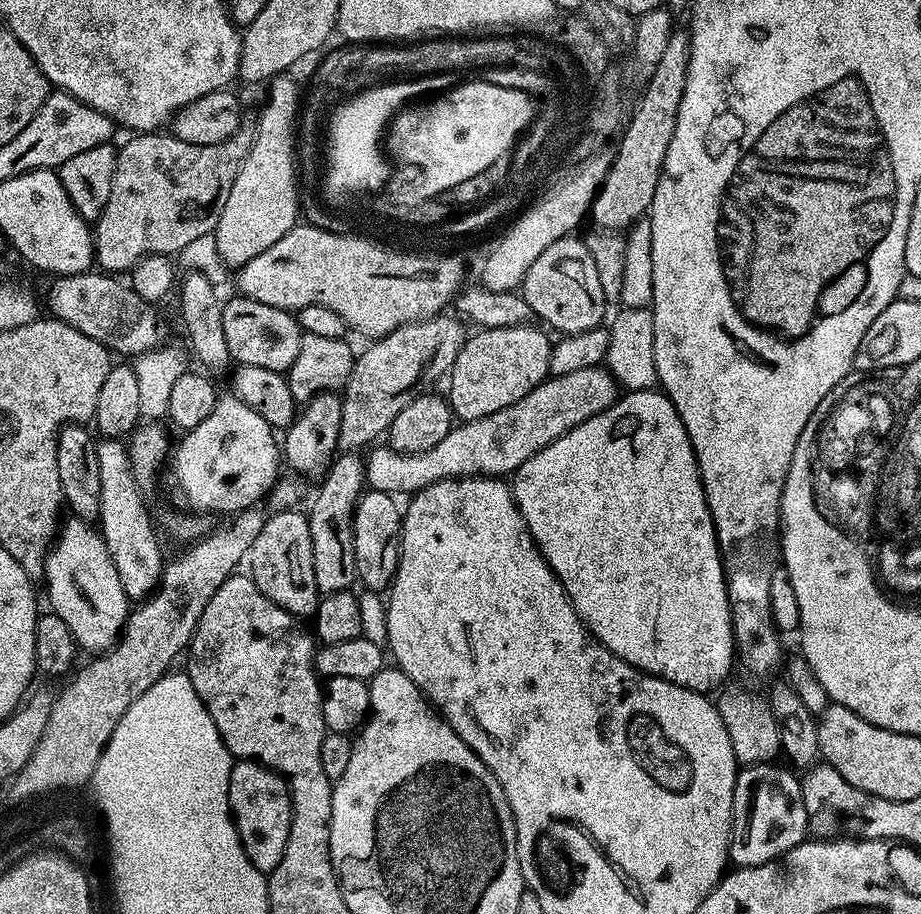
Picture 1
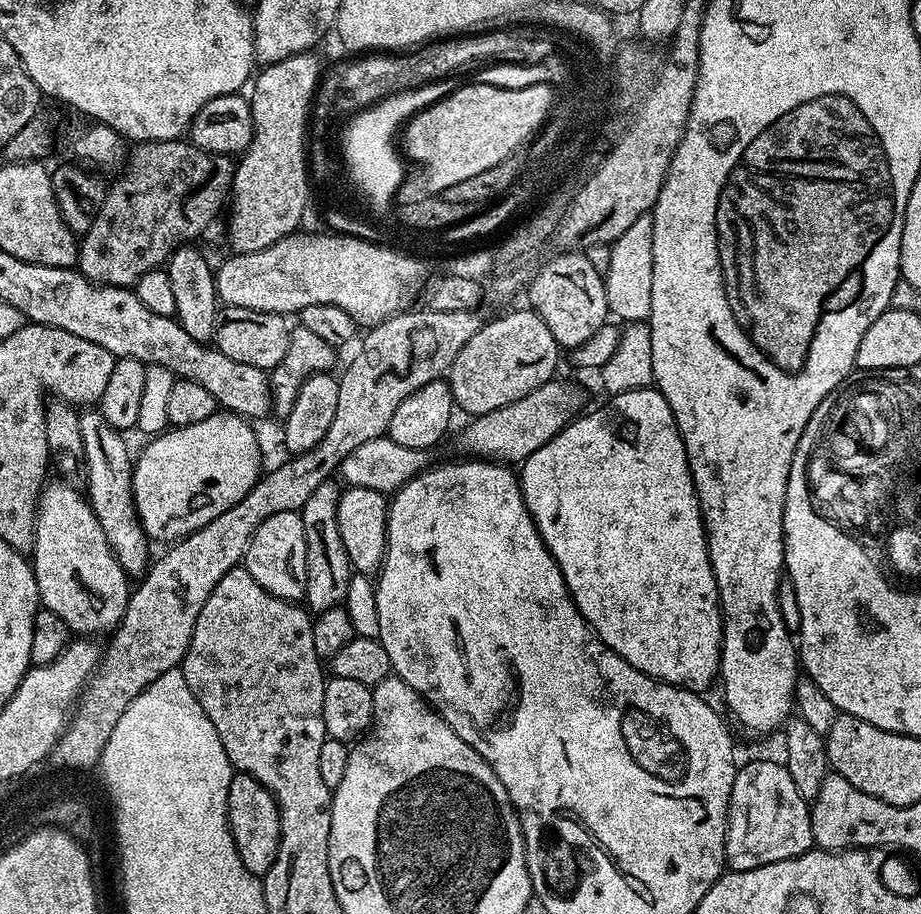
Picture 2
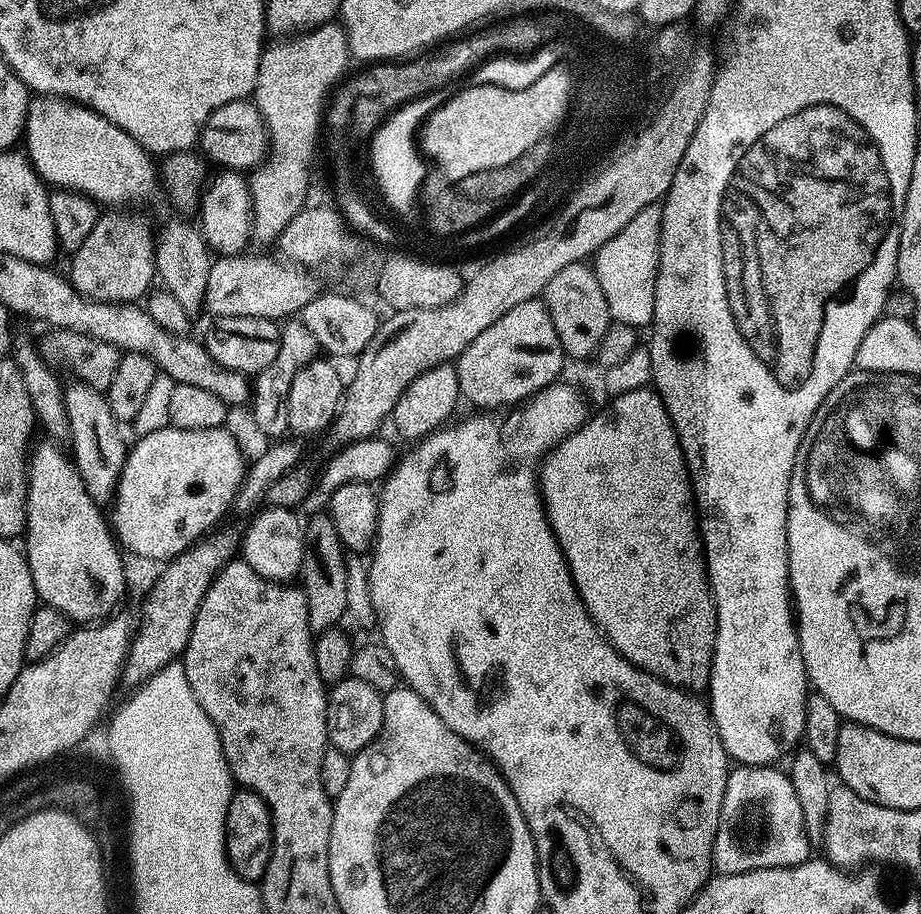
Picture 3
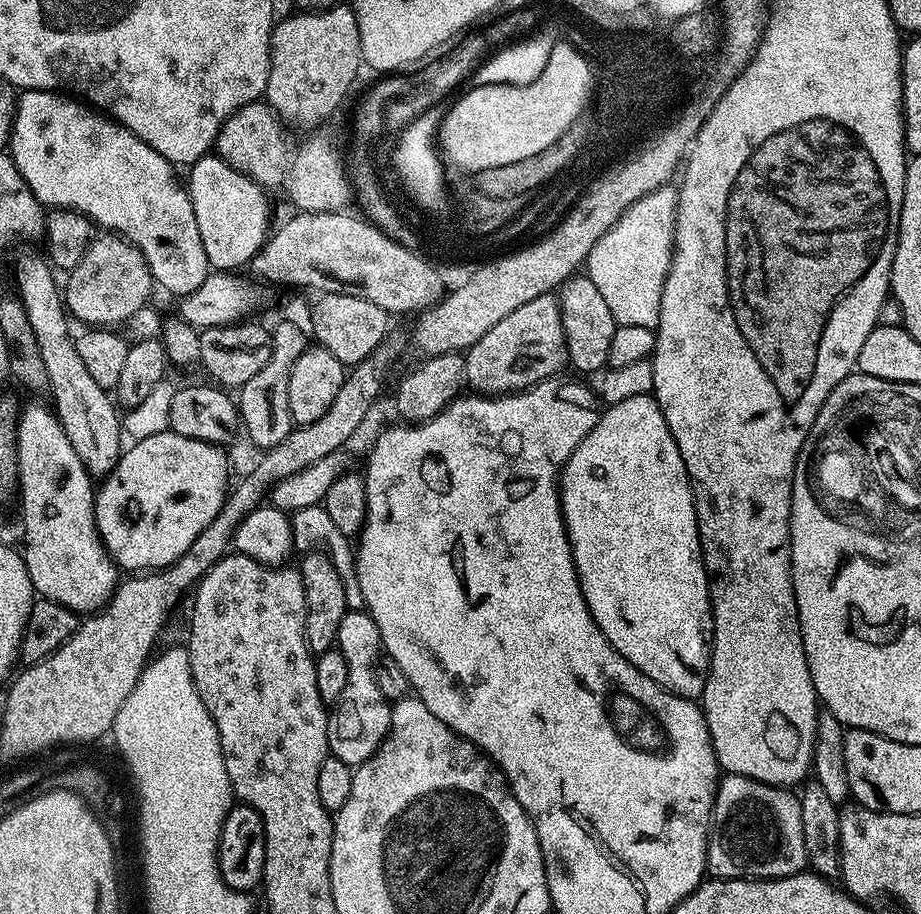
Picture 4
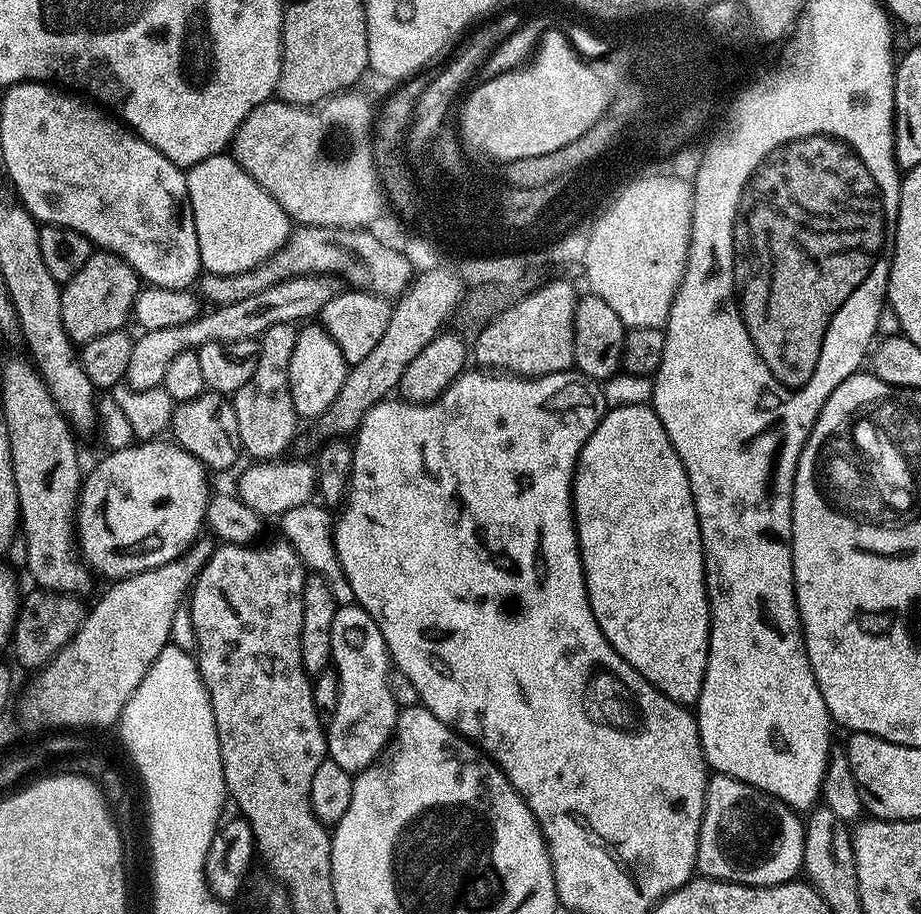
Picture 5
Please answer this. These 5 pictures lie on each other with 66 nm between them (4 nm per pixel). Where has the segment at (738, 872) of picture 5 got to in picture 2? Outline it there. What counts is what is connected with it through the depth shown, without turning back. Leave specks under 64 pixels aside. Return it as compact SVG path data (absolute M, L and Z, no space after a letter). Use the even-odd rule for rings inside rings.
M779 759L752 760L736 769L734 790L728 807L728 829L724 858L733 872L754 870L770 862L801 856L813 847L809 801L798 794L794 778Z

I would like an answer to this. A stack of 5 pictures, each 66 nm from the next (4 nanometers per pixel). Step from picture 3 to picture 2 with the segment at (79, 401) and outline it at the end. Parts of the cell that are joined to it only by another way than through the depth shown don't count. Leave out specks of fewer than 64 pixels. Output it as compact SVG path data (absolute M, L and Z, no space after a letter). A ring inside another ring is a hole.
M98 410L81 411L80 425L82 446L86 446L84 474L87 502L94 510L98 526L102 526L102 534L106 534L106 542L110 542L110 550L114 550L122 570L127 572L129 577L143 577L150 567L150 541L138 523L136 506L132 503L133 453L128 453L125 437L112 428Z

